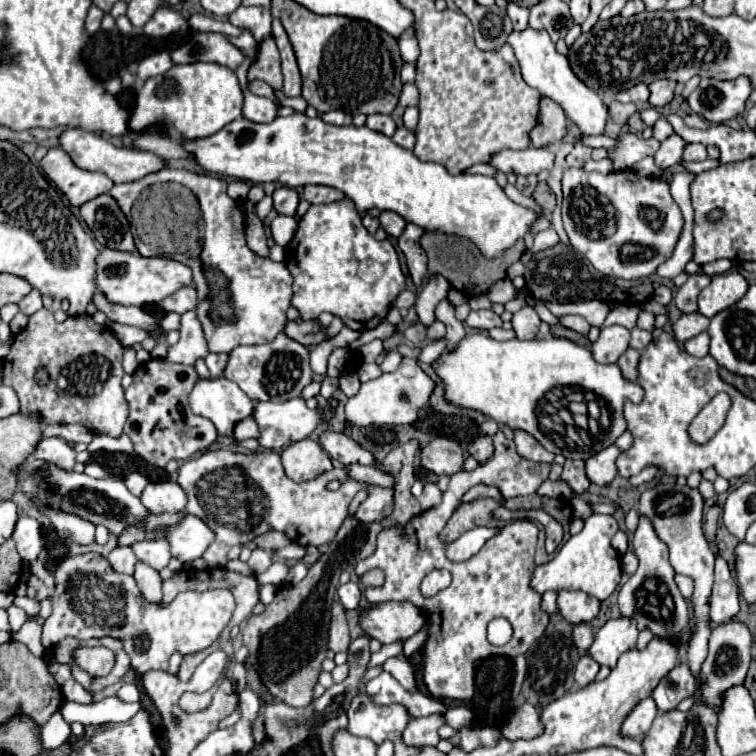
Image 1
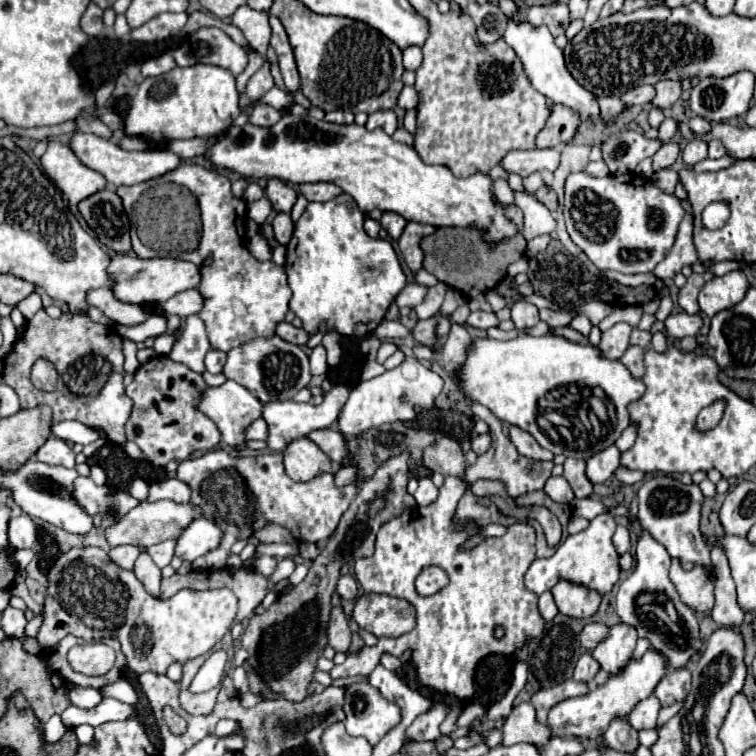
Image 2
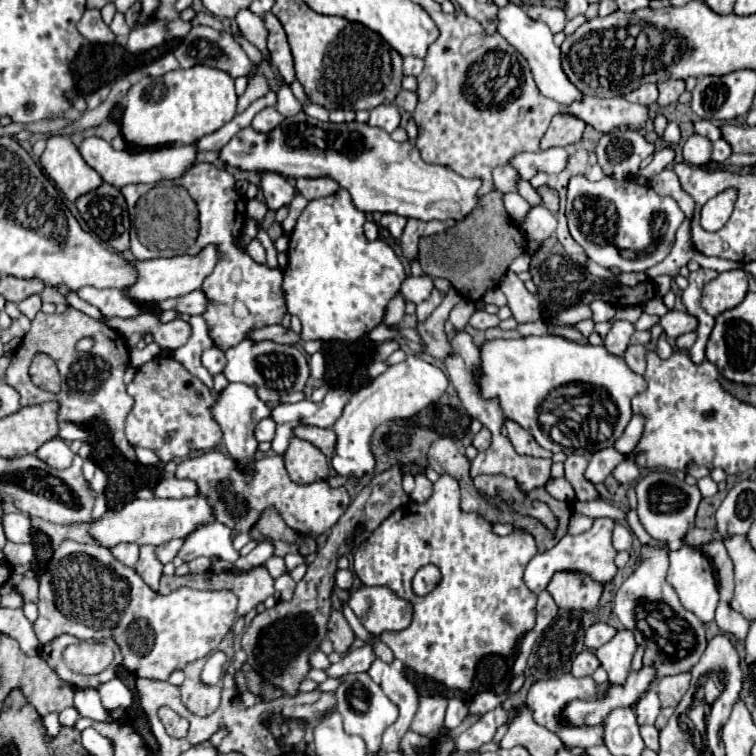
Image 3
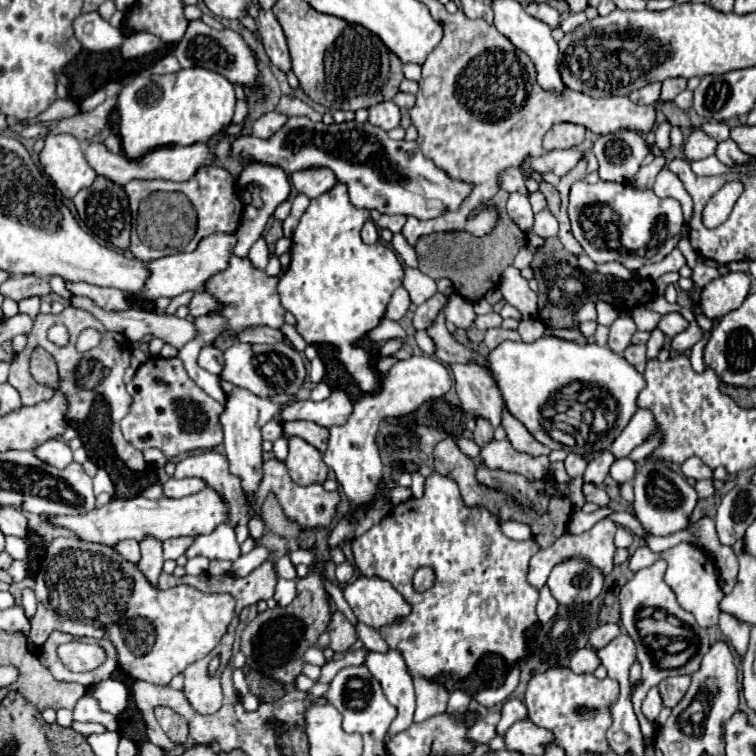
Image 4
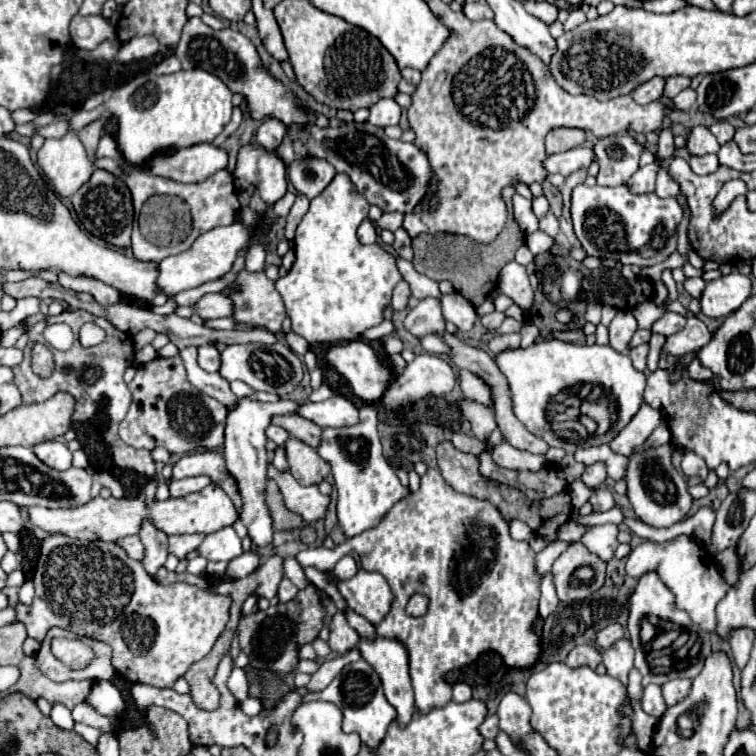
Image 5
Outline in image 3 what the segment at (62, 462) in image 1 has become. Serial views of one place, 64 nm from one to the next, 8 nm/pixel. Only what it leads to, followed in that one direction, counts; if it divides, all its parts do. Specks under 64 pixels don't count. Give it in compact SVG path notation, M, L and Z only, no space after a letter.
M52 438L36 450L36 456L52 468L68 468L74 460L74 452L62 438Z

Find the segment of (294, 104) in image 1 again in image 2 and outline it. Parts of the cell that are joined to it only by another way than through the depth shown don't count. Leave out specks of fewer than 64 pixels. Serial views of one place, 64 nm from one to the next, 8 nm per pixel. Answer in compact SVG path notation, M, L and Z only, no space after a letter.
M274 86L268 94L264 94L262 96L262 100L260 102L266 102L266 104L270 104L270 106L274 106L276 110L284 110L288 104L292 104L294 102L294 96L292 94L286 94L284 90L280 90L278 86Z

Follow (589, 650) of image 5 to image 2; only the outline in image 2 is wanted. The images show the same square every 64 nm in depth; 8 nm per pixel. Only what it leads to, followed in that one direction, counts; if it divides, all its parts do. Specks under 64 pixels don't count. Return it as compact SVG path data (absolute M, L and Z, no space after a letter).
M584 652L580 656L580 660L576 662L576 668L574 668L574 680L576 682L586 682L586 684L592 684L596 672L600 670L598 662L590 656L590 652Z

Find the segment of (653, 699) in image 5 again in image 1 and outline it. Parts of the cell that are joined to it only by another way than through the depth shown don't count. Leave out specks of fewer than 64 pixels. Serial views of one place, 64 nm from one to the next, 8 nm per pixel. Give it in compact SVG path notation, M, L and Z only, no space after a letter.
M652 698L642 700L642 702L628 714L628 718L622 722L620 736L640 740L640 738L648 732L648 728L652 726L652 720L656 718L656 714L658 714L658 708L656 708L654 700L652 700Z

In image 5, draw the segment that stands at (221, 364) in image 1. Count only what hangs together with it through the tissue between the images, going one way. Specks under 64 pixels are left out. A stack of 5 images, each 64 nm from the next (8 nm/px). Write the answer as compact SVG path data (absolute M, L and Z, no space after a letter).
M206 344L206 346L200 346L198 348L198 364L200 368L204 368L206 372L218 372L220 370L220 364L222 364L222 358L220 358L220 352L214 344Z

